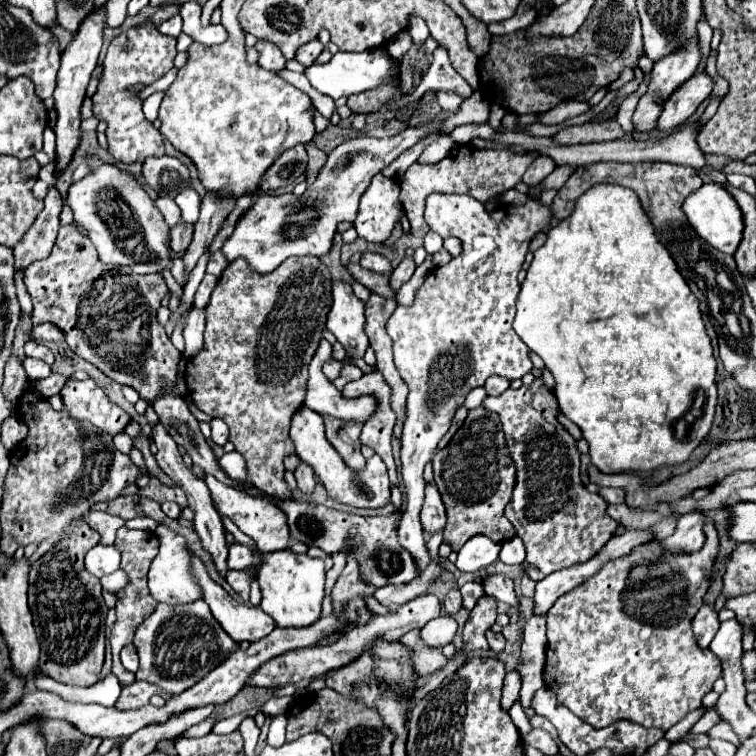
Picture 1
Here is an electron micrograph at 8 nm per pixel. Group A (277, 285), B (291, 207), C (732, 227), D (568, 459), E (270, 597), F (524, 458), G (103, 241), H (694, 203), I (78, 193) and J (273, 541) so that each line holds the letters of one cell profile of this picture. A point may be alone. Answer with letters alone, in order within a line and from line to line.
A
B
C H
D F
E
G I
J

